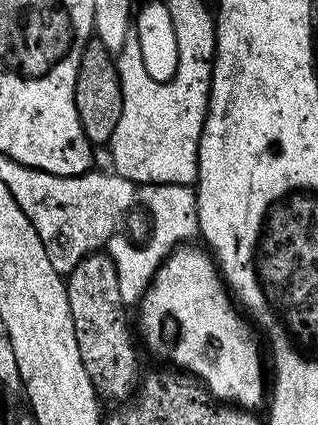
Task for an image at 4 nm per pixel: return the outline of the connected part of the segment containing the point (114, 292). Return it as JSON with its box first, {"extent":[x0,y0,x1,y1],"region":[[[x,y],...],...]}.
{"extent":[65,252,139,398],"region":[[[105,252],[87,254],[75,264],[75,268],[67,276],[65,284],[67,304],[71,308],[71,324],[75,324],[75,336],[79,340],[79,356],[83,360],[83,368],[87,368],[87,376],[93,381],[98,395],[105,398],[125,398],[139,386],[137,374],[137,350],[133,347],[135,334],[129,331],[129,318],[125,315],[127,306],[120,299],[119,276],[116,275],[116,264]]]}

